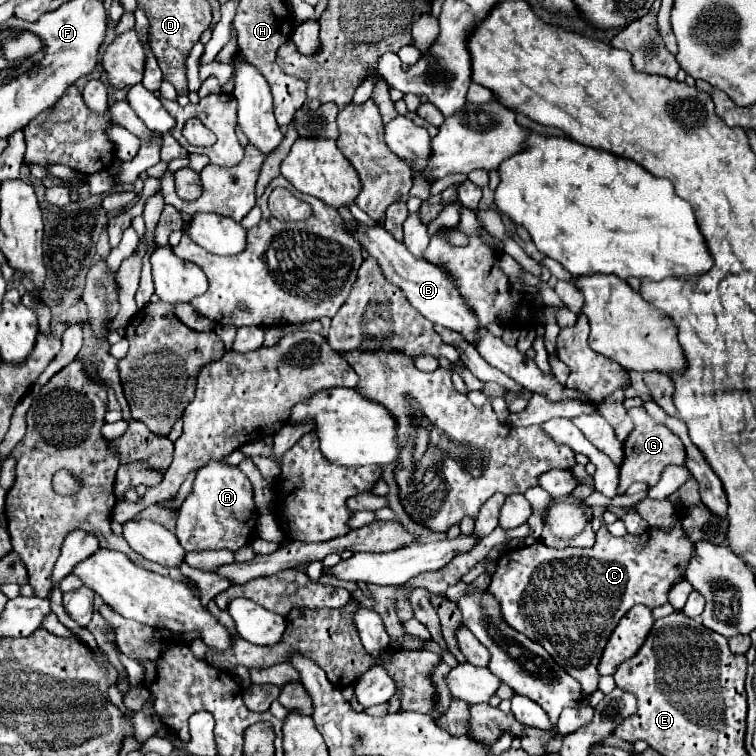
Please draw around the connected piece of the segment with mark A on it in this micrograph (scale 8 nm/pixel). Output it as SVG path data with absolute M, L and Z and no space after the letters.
M210 462L196 474L192 492L182 502L176 520L176 538L186 552L196 550L230 550L236 552L250 542L258 510L254 504L251 482L238 466Z

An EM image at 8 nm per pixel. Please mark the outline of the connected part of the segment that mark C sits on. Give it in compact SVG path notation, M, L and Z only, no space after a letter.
M676 520L670 530L650 526L640 536L626 534L622 538L612 536L606 526L602 526L592 548L556 550L544 546L542 542L534 542L532 546L506 552L498 562L498 570L492 576L488 592L498 600L506 624L512 628L524 628L524 634L544 646L546 652L582 684L582 690L590 694L598 688L598 662L618 620L636 604L650 608L666 604L670 588L684 580L686 564L690 562L692 552L694 544L684 534L680 520Z

